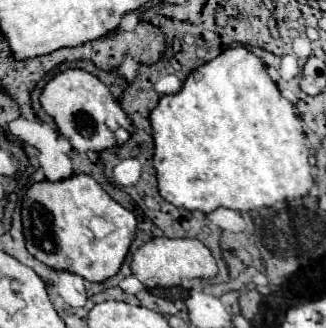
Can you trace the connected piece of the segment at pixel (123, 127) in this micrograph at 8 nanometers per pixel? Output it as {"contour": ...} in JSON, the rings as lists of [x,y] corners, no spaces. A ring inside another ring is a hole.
{"contour":[[[67,69],[53,75],[43,87],[39,101],[45,113],[55,119],[59,133],[69,139],[75,151],[103,151],[125,143],[133,133],[133,125],[119,107],[117,99],[113,99],[109,89],[95,75],[83,69]]]}

